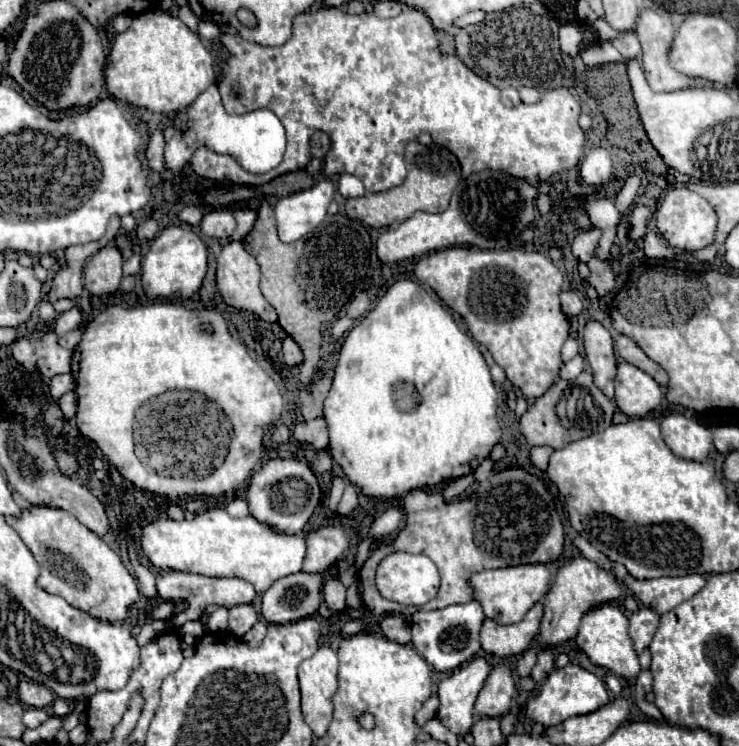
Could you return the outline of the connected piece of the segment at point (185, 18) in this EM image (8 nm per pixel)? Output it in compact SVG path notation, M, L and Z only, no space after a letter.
M182 6L180 12L178 12L178 18L180 18L192 32L196 32L196 28L198 28L198 18L196 18L194 12L190 10L190 6Z

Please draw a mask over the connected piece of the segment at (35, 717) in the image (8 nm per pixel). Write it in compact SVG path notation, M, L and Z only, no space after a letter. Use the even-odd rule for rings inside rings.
M26 708L24 710L24 726L26 728L38 728L44 720L48 720L48 712L46 710L40 710L40 708Z

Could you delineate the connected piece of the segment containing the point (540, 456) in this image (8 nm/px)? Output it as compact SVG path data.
M548 446L532 448L532 450L530 450L530 460L532 460L532 464L534 464L536 468L540 468L542 472L546 472L546 468L548 468L548 458L550 458L552 452L554 452L554 450L548 448Z

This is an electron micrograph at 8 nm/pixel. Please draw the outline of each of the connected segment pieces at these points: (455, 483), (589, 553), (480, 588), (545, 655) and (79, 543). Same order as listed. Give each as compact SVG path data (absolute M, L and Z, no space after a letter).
M472 473L468 474L468 476L463 476L450 481L443 492L445 501L456 499L467 489L467 487L471 486L474 481Z
M576 538L576 542L574 542L576 546L578 546L578 550L588 558L588 560L592 560L592 562L596 562L598 564L598 568L602 568L602 570L608 570L608 572L612 572L640 602L642 602L642 606L646 606L646 608L656 608L656 612L660 612L660 614L664 614L664 612L670 612L674 606L678 606L680 602L684 602L684 600L688 600L688 598L692 598L704 584L706 584L706 580L704 580L704 576L698 576L698 574L692 574L692 576L682 576L682 578L656 578L656 580L636 580L636 578L632 578L628 572L626 572L626 568L622 566L622 564L616 564L616 562L610 562L600 550L596 550L590 542L586 542L584 538Z
M544 564L510 566L500 570L484 570L470 580L474 600L484 608L484 616L496 620L498 624L514 624L524 618L532 604L540 602L550 588L550 568Z
M540 648L540 652L538 652L538 660L536 660L536 666L532 668L532 678L536 680L536 682L542 682L550 672L554 670L554 652L552 652L552 648Z
M34 506L32 510L22 510L20 518L8 518L8 524L18 532L42 566L38 578L40 588L64 598L74 608L88 612L100 622L122 624L128 620L130 608L140 600L138 586L118 554L102 538L58 508Z

